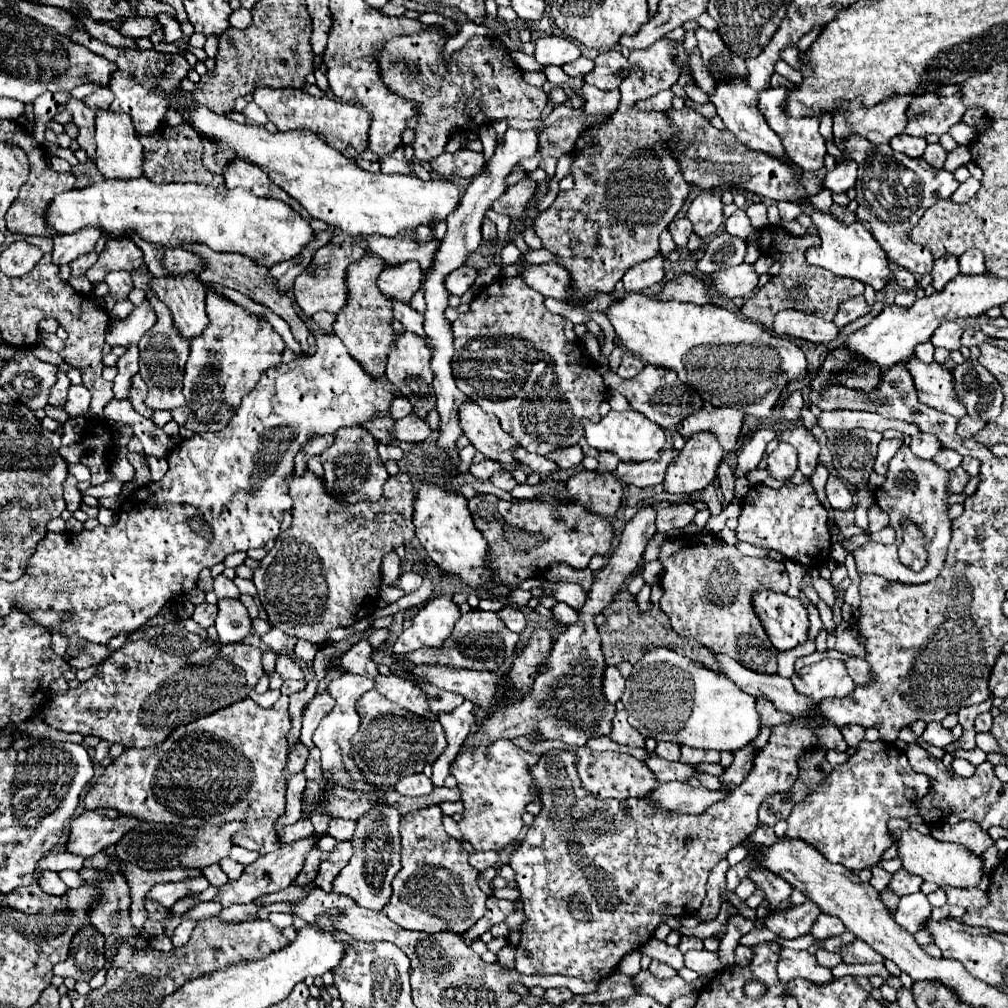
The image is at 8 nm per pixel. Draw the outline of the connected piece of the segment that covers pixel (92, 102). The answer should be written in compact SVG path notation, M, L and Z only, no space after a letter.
M97 89L95 93L91 93L89 97L85 97L83 99L91 109L95 109L97 105L101 107L101 109L109 109L109 105L111 105L111 89Z

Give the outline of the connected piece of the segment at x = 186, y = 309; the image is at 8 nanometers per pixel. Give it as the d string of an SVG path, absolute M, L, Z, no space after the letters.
M191 273L187 277L153 277L149 287L171 309L175 327L183 337L193 339L205 329L205 287L199 277L191 277Z

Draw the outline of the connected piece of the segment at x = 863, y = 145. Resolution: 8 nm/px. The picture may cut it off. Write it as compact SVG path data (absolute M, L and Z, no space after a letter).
M847 137L847 141L843 141L845 149L839 149L835 145L835 139L827 141L827 153L835 157L835 161L855 161L859 165L859 177L855 183L857 189L857 219L863 221L865 225L869 225L871 235L879 241L881 249L887 253L887 259L893 261L899 267L909 269L911 273L917 275L925 275L931 271L933 267L933 257L925 247L915 245L909 241L909 231L917 225L919 217L931 207L935 205L939 199L949 199L953 195L953 191L957 189L957 181L953 179L953 173L947 173L945 169L935 169L931 165L927 165L923 159L911 159L903 153L895 153L889 145L871 145L871 141L867 141L865 137Z

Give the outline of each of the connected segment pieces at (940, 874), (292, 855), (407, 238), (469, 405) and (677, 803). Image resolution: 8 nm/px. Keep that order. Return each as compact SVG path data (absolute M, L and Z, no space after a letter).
M915 829L907 831L891 831L899 845L899 857L903 861L903 867L913 873L923 877L923 881L937 883L939 887L959 887L959 889L969 889L977 887L981 877L983 877L983 859L969 849L963 849L963 845L955 843L941 843L935 841L931 835L921 835Z
M313 833L311 837L307 837L307 839L303 839L303 841L293 841L291 845L281 845L275 853L269 853L269 855L259 857L255 863L251 863L251 865L245 867L243 875L241 875L237 881L227 881L227 883L219 889L219 893L217 893L215 899L217 899L223 907L229 907L229 905L233 905L233 903L249 903L249 901L253 901L253 899L257 899L257 897L261 897L261 895L269 895L269 893L275 893L275 891L279 891L279 889L289 887L289 885L295 881L297 873L303 869L303 861L305 861L307 853L317 845L317 841L319 841L321 837L323 837L323 835Z
M419 225L419 229L401 233L397 237L365 237L365 241L375 255L387 261L387 265L417 261L421 263L423 271L431 267L433 257L441 245L427 225Z
M465 401L459 407L459 423L471 445L485 457L499 463L517 463L511 457L511 449L517 441L505 433L495 415L485 413L475 401Z
M669 781L667 785L655 787L655 793L651 797L645 797L651 801L651 805L659 805L661 809L667 809L671 813L703 813L709 805L725 799L725 793L721 791L709 791L705 787L691 787L689 783L681 781Z

